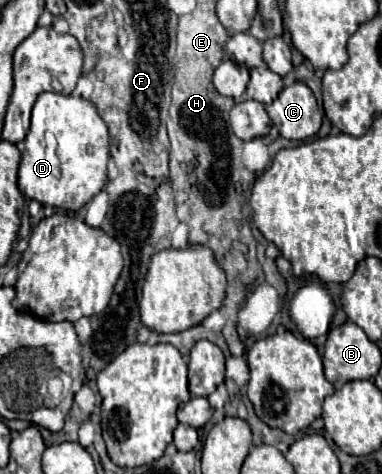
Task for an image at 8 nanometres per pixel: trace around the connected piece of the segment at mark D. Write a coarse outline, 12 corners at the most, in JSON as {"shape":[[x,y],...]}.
{"shape":[[38,96],[18,170],[26,198],[76,212],[106,186],[90,100]]}

